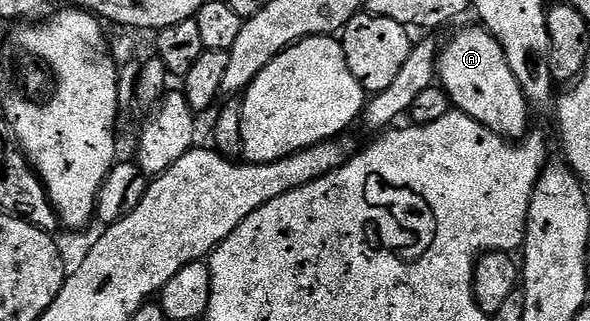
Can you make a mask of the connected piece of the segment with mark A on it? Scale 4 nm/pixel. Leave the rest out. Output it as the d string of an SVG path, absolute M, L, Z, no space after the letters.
M482 26L467 27L459 31L447 44L442 44L437 60L437 79L447 96L451 99L454 110L461 111L470 119L477 120L489 130L497 132L508 141L519 141L528 134L527 111L529 104L523 96L521 85L517 85L517 77L513 77L513 69L509 69L509 61L501 49L501 45Z

